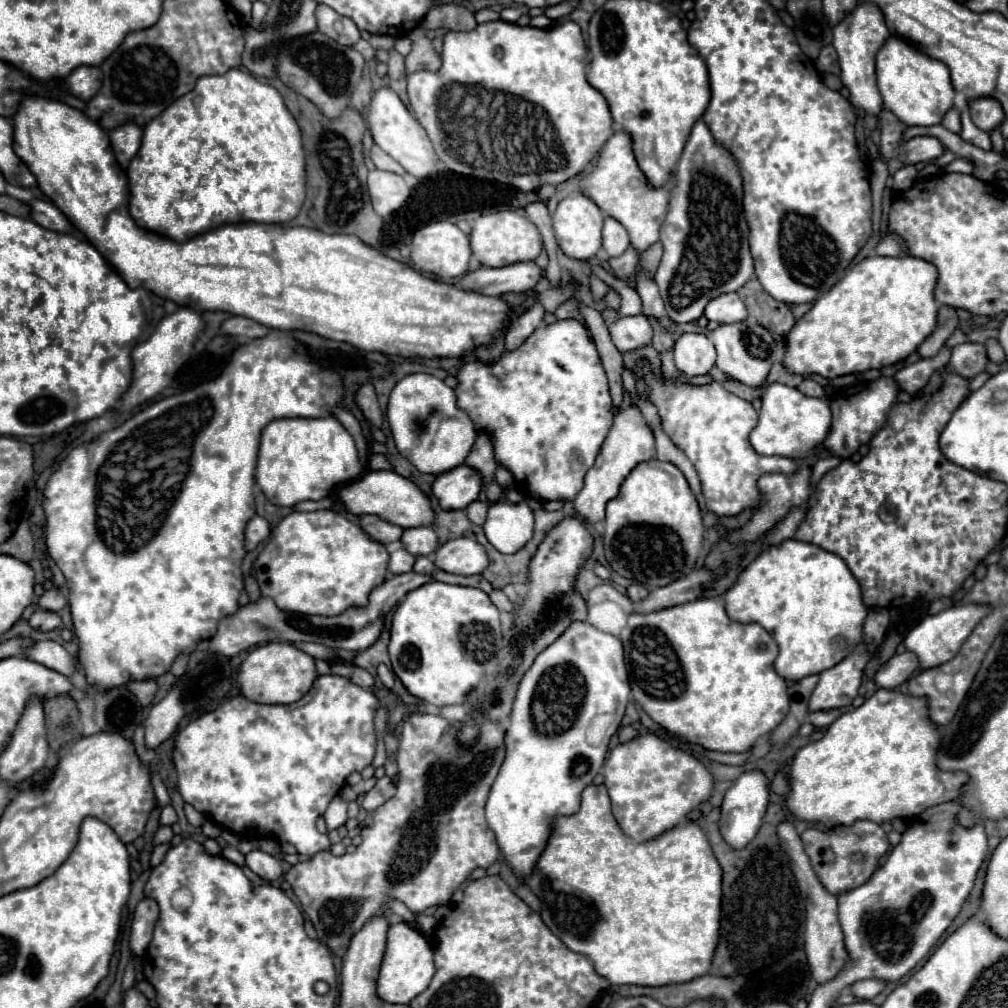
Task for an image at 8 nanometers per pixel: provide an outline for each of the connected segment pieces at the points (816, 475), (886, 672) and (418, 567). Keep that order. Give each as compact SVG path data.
M830 456L827 458L819 458L814 464L813 474L811 476L811 485L815 487L819 480L827 473L829 470L835 468L837 464L839 465L841 459L835 456Z
M895 654L891 660L887 660L879 672L875 674L873 682L877 688L883 690L895 690L899 684L907 682L907 678L917 670L917 662L913 654Z
M419 556L419 558L415 560L413 572L417 572L417 574L433 574L433 572L435 572L435 564L433 564L429 558Z

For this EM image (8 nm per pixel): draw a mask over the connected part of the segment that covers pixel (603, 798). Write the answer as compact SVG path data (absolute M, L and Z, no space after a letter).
M587 786L581 796L581 808L573 816L557 816L553 820L553 830L547 840L545 850L541 852L535 872L527 876L527 884L531 892L541 900L541 920L545 926L563 940L563 944L579 954L585 954L591 958L597 974L607 978L611 984L621 986L621 984L635 984L635 986L665 986L665 984L679 984L679 982L689 982L693 978L699 978L707 974L711 966L711 954L715 950L715 942L719 940L719 894L721 894L721 870L719 862L713 856L713 850L703 834L703 830L695 822L685 822L679 824L675 830L669 830L661 834L659 838L643 844L635 844L629 836L623 834L619 824L615 822L611 814L611 802L607 796L605 786Z

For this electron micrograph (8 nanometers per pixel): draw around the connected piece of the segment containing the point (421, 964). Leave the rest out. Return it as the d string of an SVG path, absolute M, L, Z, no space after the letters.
M407 922L391 924L387 934L385 958L377 980L377 996L389 1004L409 1004L429 986L433 974L435 974L434 950L427 940L419 932L415 932L415 928L411 928Z

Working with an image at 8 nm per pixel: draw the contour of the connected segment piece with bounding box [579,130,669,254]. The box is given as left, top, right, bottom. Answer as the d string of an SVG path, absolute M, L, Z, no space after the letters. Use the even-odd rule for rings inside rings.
M619 130L615 132L605 146L599 152L599 162L595 168L579 180L581 192L591 198L607 216L615 218L621 222L629 236L631 236L631 246L643 254L651 244L659 240L659 228L663 224L663 218L667 214L667 190L669 186L663 186L659 190L653 190L647 186L643 172L637 166L637 160L633 156L631 148L631 138Z

